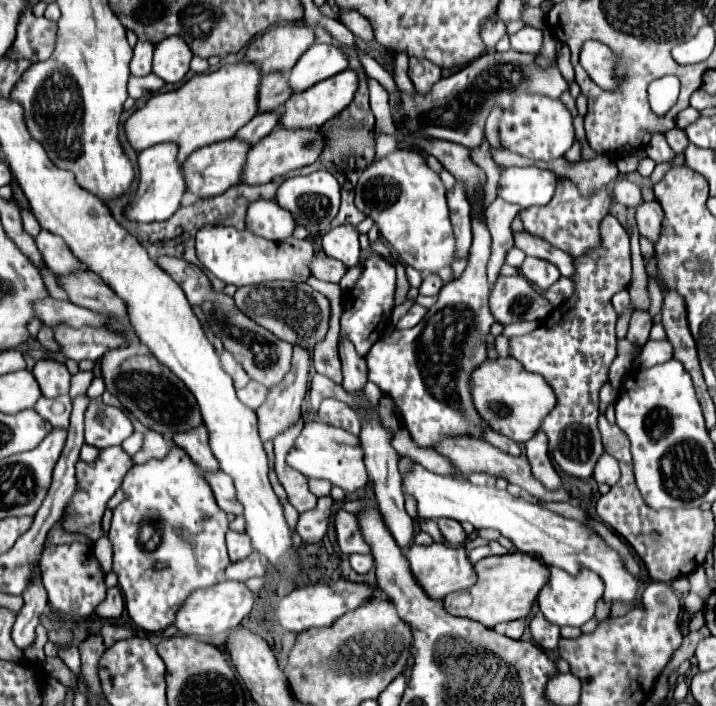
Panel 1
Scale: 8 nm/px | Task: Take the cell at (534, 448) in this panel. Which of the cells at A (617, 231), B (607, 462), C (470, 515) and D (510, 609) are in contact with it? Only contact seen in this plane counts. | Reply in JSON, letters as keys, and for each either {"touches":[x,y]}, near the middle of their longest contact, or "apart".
{"A":{"touches":[548,445]},"B":"apart","C":"apart","D":"apart"}

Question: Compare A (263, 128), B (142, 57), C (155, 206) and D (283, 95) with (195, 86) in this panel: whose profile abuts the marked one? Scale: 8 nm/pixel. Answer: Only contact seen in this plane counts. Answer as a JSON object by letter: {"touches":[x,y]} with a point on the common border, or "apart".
{"A":{"touches":[246,124]},"B":"apart","C":{"touches":[164,142]},"D":{"touches":[258,93]}}

